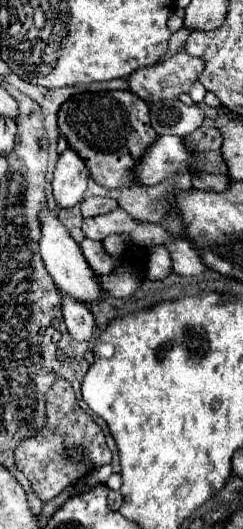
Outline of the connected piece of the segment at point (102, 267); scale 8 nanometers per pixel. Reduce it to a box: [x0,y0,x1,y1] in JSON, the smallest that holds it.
[80,237,118,275]

